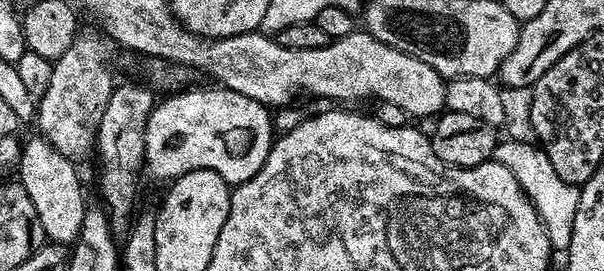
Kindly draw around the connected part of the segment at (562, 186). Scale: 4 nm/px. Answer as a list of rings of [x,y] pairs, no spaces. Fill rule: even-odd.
[[[507,139],[496,142],[494,162],[505,165],[513,177],[517,177],[517,185],[529,197],[545,233],[549,237],[552,248],[556,252],[565,253],[569,249],[569,241],[573,241],[573,217],[577,217],[580,188],[569,181],[561,181],[557,169],[553,169],[549,157],[538,142],[522,143],[519,139]]]

